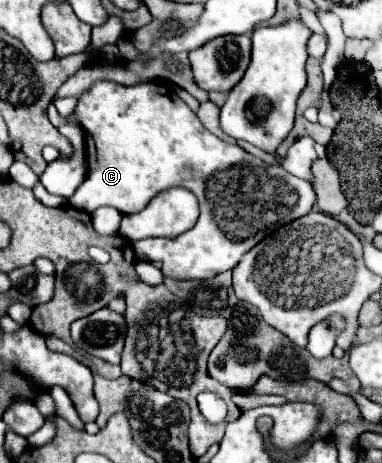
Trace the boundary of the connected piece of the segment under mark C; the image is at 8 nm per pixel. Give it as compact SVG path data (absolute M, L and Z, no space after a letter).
M97 82L93 84L77 102L77 108L75 108L75 116L79 118L81 122L81 128L85 130L85 140L87 140L87 158L89 158L89 176L87 180L77 188L77 192L69 198L69 204L73 208L79 208L79 210L85 210L85 212L93 212L101 206L111 206L111 208L117 208L123 215L129 215L137 212L141 212L149 200L167 190L167 188L173 188L173 186L183 186L183 188L189 188L197 198L199 198L199 208L201 208L201 214L199 214L199 220L197 224L183 232L181 236L177 238L143 238L143 240L135 240L131 246L135 250L137 256L145 256L149 262L163 262L163 274L169 276L169 278L175 278L175 280L209 280L211 276L217 276L225 270L231 270L235 268L235 264L239 264L241 256L245 252L249 252L255 244L259 244L265 236L269 236L271 232L275 232L275 228L281 228L283 224L307 214L313 210L313 202L315 202L315 190L313 190L313 184L307 182L307 180L301 180L293 174L289 174L279 162L277 164L265 164L261 158L245 152L241 146L237 144L229 144L229 142L223 142L221 138L217 138L215 134L211 134L201 122L199 118L191 112L191 108L177 96L175 92L175 86L169 86L169 84L155 84L155 82L143 82L143 84L133 84L133 86L121 86L121 84L115 84L115 82Z

